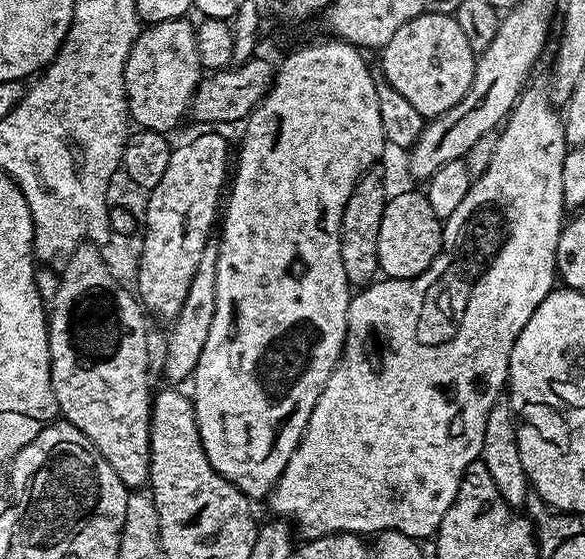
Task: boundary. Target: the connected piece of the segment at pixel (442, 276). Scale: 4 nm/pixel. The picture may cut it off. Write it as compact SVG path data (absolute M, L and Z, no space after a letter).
M524 88L519 94L519 100L508 113L505 128L498 134L499 142L493 151L493 163L489 163L481 176L472 180L469 195L465 195L465 200L458 205L457 211L453 211L453 215L445 219L443 246L429 268L416 277L376 279L352 296L347 312L343 356L340 357L333 375L329 375L329 383L325 383L325 391L321 391L321 399L317 399L313 415L309 415L307 430L303 433L297 451L293 451L281 479L269 494L271 509L275 512L272 514L290 522L298 536L300 533L300 538L328 537L334 533L378 535L387 529L401 531L401 535L416 539L434 538L441 519L445 519L445 511L449 511L449 507L453 507L453 499L457 499L459 484L469 463L480 460L485 439L485 423L489 419L493 403L500 400L502 393L499 392L504 392L513 343L517 343L517 335L521 335L525 323L529 323L529 315L537 311L537 307L557 285L557 243L565 224L561 167L565 163L569 146L567 138L563 136L564 118L553 104L548 90L531 88Z

